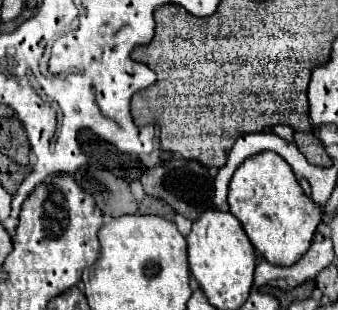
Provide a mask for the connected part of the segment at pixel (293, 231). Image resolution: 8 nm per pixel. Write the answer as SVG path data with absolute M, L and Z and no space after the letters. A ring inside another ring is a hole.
M259 152L247 158L229 184L229 212L243 224L251 244L275 266L295 264L311 246L321 208L303 194L291 166L275 152Z

